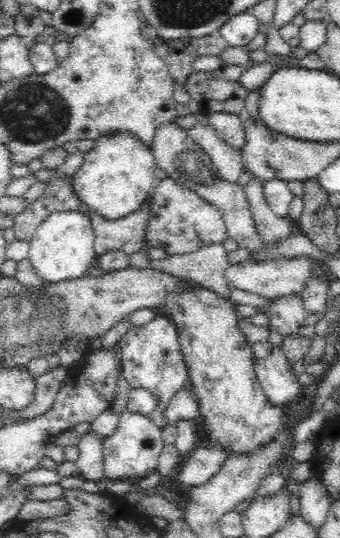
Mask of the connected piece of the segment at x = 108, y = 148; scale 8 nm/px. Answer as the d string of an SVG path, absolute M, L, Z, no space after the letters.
M115 132L108 136L98 137L94 146L83 155L83 163L72 175L74 192L89 209L95 211L104 220L115 221L137 211L147 199L151 189L157 183L155 176L156 161L150 146L139 141L129 132Z

